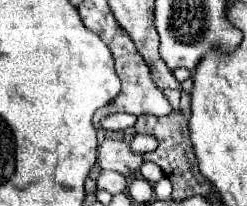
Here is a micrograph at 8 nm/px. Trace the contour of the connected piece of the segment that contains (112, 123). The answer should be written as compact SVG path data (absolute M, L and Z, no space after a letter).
M115 114L115 116L109 116L107 120L103 120L103 128L105 130L125 130L129 126L133 126L137 122L137 116L131 116L131 114Z

